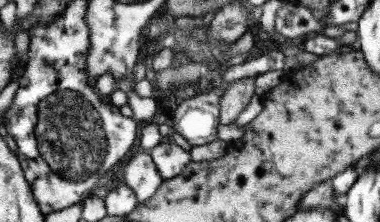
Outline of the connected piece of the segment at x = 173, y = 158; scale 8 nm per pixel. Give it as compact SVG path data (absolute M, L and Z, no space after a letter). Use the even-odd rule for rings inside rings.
M174 140L160 143L148 153L153 158L163 180L170 180L178 176L191 161L190 152L182 149Z

